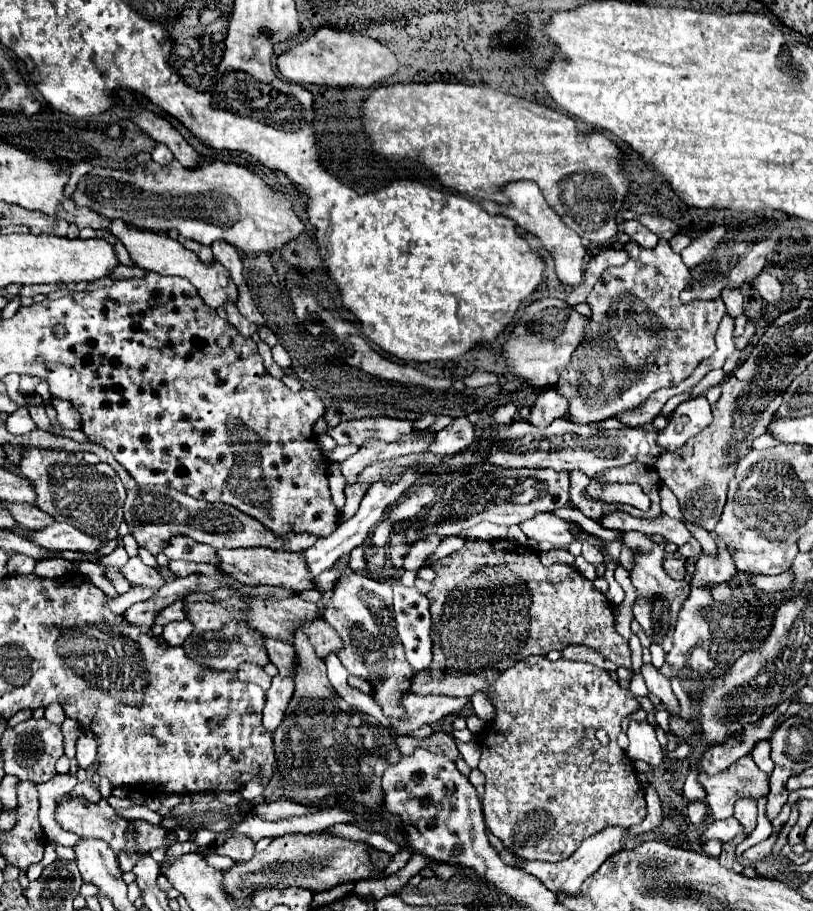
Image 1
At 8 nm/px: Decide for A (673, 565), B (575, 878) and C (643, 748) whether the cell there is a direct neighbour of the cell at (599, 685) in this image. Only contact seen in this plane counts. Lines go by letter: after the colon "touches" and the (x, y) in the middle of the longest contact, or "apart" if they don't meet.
A: apart
B: touches (570, 854)
C: touches (628, 756)

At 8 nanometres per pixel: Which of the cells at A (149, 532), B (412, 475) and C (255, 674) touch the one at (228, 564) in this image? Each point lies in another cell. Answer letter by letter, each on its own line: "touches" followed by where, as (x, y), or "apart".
A: touches (259, 546)
B: touches (306, 566)
C: apart

